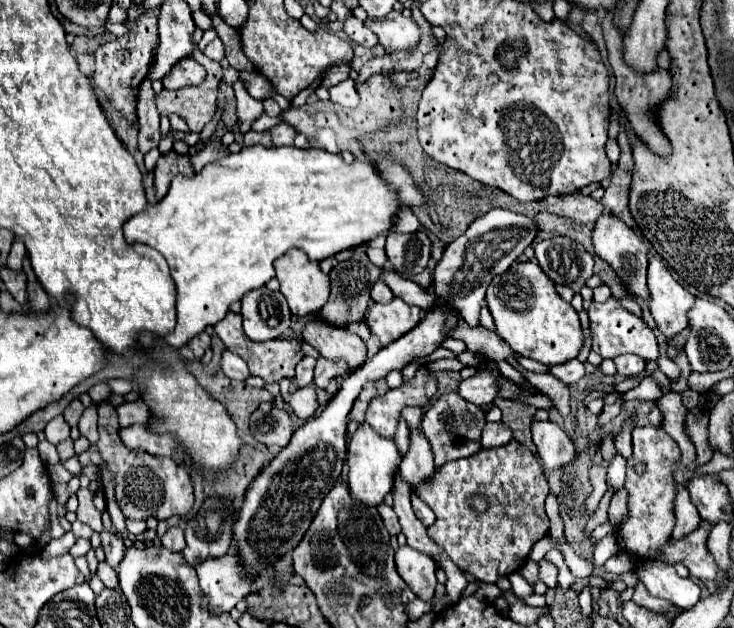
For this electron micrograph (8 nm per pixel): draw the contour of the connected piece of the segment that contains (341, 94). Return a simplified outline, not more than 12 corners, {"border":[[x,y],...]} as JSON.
{"border":[[350,78],[330,88],[330,98],[340,106],[356,108],[360,102]]}

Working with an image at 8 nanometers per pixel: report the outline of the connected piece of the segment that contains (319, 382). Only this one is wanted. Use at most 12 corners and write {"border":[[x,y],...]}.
{"border":[[318,358],[314,382],[326,388],[330,380],[350,374],[344,360]]}

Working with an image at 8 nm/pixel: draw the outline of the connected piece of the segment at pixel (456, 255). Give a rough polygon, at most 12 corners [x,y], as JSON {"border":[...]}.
{"border":[[494,208],[444,250],[436,296],[470,326],[488,284],[532,244],[534,218]]}

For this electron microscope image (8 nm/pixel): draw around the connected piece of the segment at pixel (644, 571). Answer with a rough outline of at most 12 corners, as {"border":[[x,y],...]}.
{"border":[[644,560],[636,576],[650,596],[682,610],[700,600],[698,584],[670,564]]}

